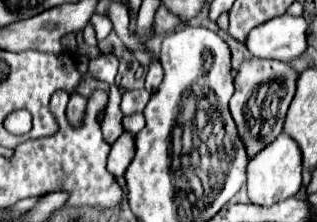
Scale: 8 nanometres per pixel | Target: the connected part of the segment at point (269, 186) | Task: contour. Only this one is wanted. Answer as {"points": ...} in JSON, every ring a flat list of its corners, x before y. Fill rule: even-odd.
{"points":[[281,132,267,148,263,148,257,156,251,158,247,170,247,192,253,204,271,206,281,200,287,200,297,194,301,188,301,148,299,144,285,132]]}

